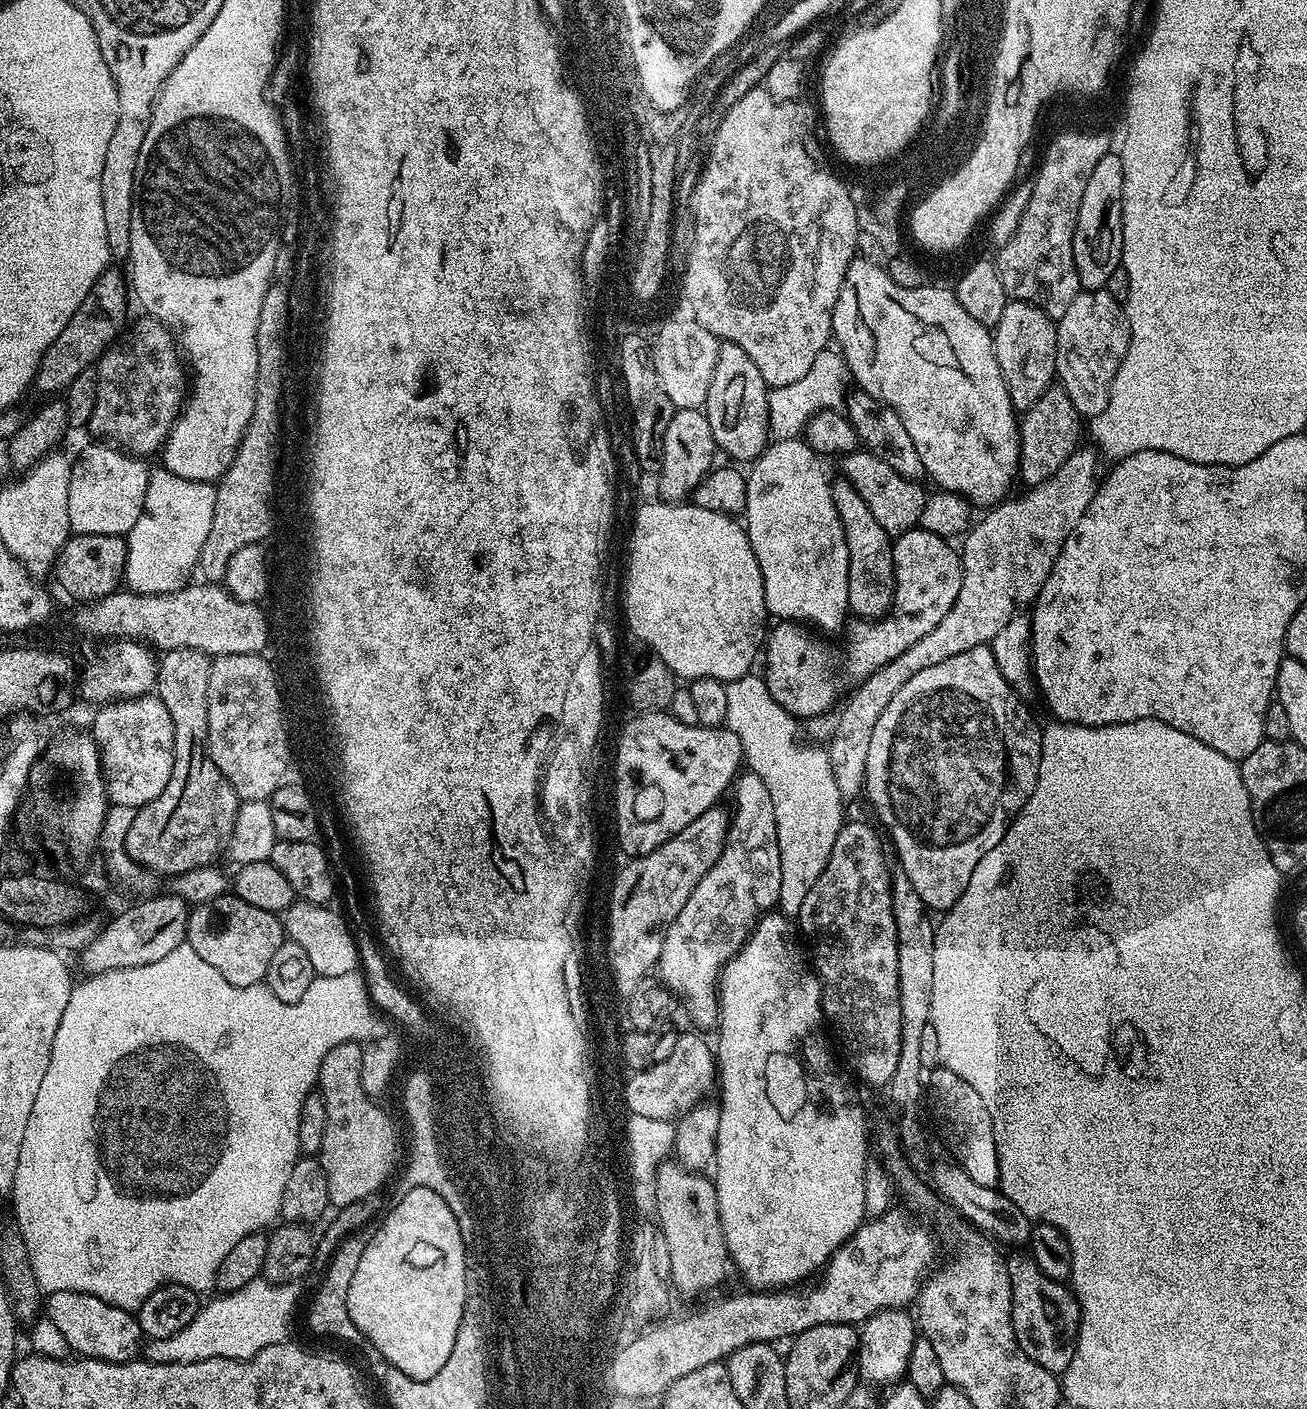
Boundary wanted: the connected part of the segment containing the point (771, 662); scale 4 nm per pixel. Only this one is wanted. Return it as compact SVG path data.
M776 622L773 625L762 648L762 675L774 702L797 718L820 716L832 707L835 709L841 699L840 676L832 669L832 656L827 646L815 640L811 636L813 633L803 624Z

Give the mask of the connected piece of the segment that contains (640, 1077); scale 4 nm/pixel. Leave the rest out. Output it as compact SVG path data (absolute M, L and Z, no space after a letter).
M691 1031L684 1032L677 1038L676 1045L669 1050L668 1056L661 1055L655 1064L643 1068L640 1073L630 1078L622 1096L623 1102L628 1103L629 1113L675 1121L695 1104L701 1103L711 1088L713 1091L718 1080L718 1065L713 1045L709 1041L707 1044L700 1037L703 1035L699 1031Z

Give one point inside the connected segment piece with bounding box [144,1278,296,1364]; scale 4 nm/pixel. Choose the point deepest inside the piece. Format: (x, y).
(238, 1324)

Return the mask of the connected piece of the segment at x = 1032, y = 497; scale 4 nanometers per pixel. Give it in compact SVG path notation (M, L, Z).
M1077 447L1076 452L1058 466L1053 476L1041 484L1031 485L1025 496L1017 500L1008 498L989 507L985 511L988 513L968 528L962 540L964 548L959 549L962 590L958 590L958 598L954 606L950 606L946 618L942 618L942 622L938 622L926 638L918 638L910 650L902 650L898 658L886 662L886 666L859 681L853 687L856 689L852 697L843 701L844 709L843 704L839 709L840 721L832 732L832 741L826 744L841 800L851 802L864 789L870 734L874 734L874 725L882 710L890 706L890 698L894 698L894 694L902 690L902 686L906 686L918 670L926 670L926 666L946 662L946 658L991 645L998 630L1002 630L1002 626L1006 626L1006 622L1023 609L1020 608L1023 604L1031 605L1042 586L1046 586L1046 578L1050 578L1050 570L1054 570L1054 562L1066 538L1078 526L1100 487L1101 457L1095 447L1084 447Z

